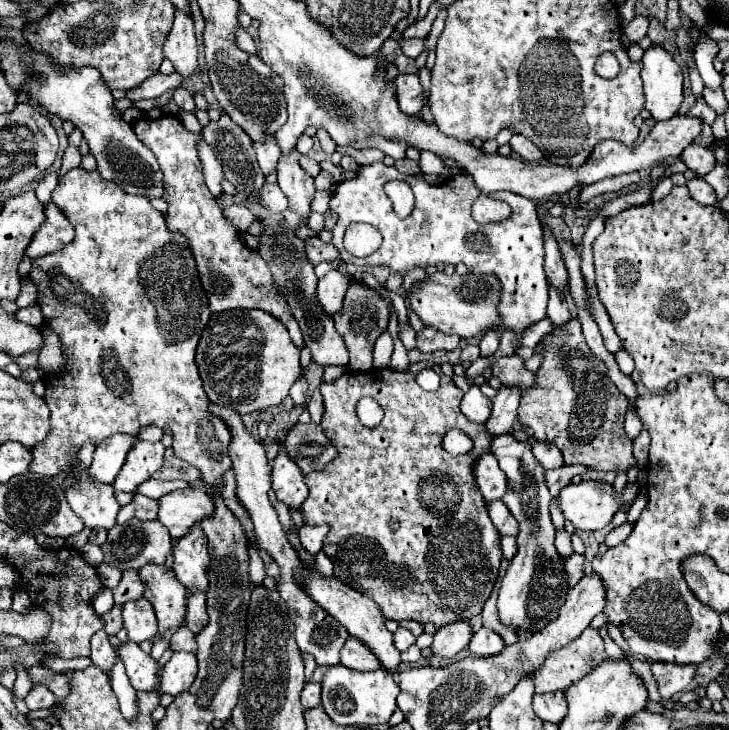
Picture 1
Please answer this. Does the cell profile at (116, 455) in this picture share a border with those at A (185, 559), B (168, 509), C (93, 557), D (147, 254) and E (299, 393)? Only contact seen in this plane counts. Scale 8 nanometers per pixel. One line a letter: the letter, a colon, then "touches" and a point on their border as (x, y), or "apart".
A: apart
B: apart
C: apart
D: touches (115, 434)
E: apart

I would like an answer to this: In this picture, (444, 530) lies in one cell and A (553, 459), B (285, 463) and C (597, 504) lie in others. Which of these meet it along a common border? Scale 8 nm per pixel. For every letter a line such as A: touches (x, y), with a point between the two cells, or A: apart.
A: apart
B: touches (308, 491)
C: apart

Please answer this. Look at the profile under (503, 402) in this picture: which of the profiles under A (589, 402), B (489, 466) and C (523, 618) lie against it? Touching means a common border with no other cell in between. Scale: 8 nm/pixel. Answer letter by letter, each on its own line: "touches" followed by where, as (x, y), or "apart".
A: touches (518, 406)
B: apart
C: touches (501, 435)

